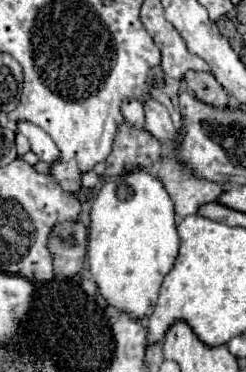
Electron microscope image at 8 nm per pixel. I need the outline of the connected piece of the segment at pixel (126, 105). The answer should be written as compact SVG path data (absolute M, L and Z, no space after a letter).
M124 100L122 102L122 116L126 122L130 122L136 128L144 128L144 110L138 100Z

